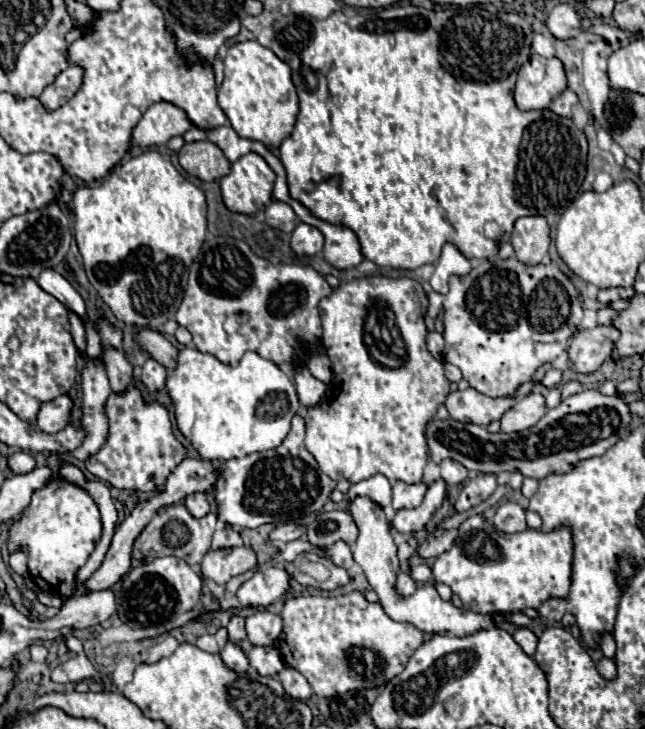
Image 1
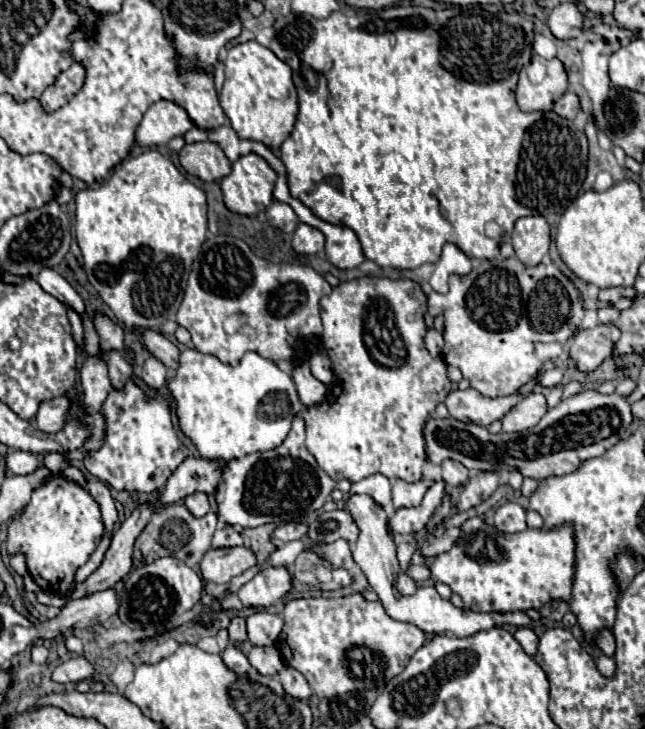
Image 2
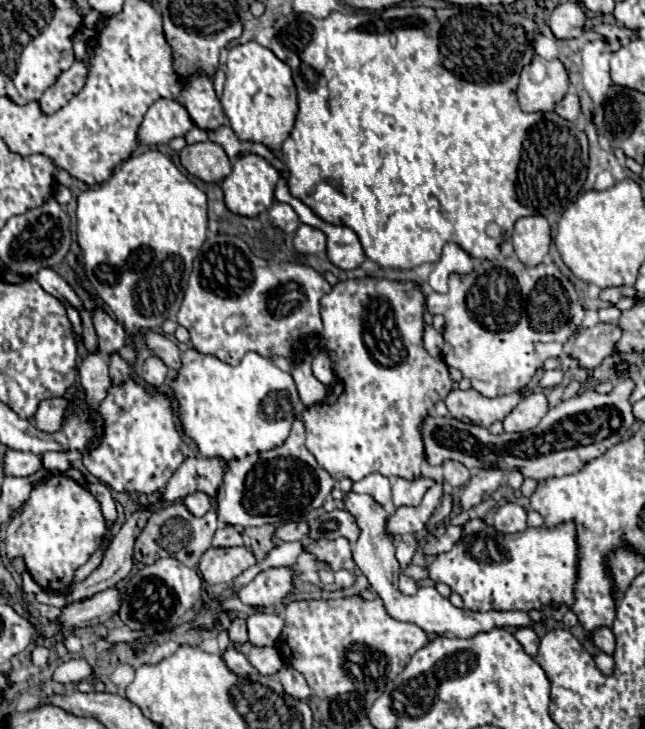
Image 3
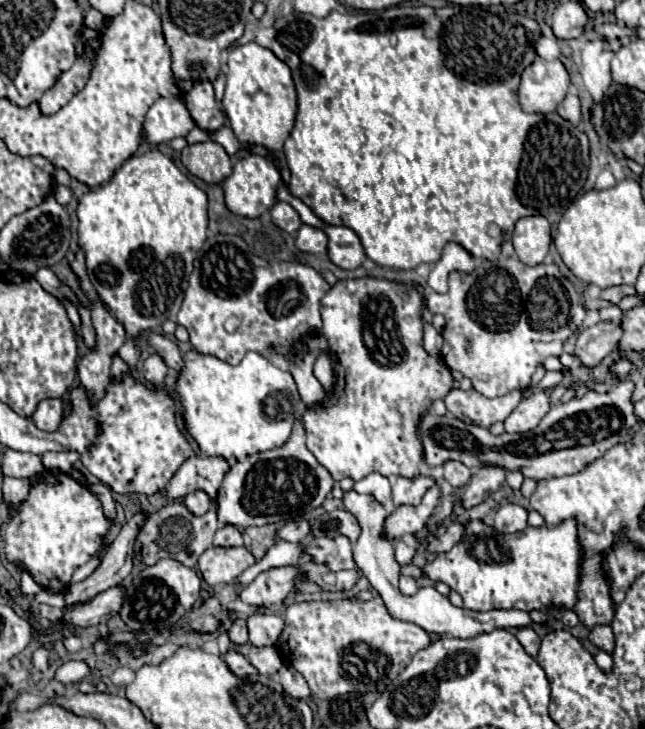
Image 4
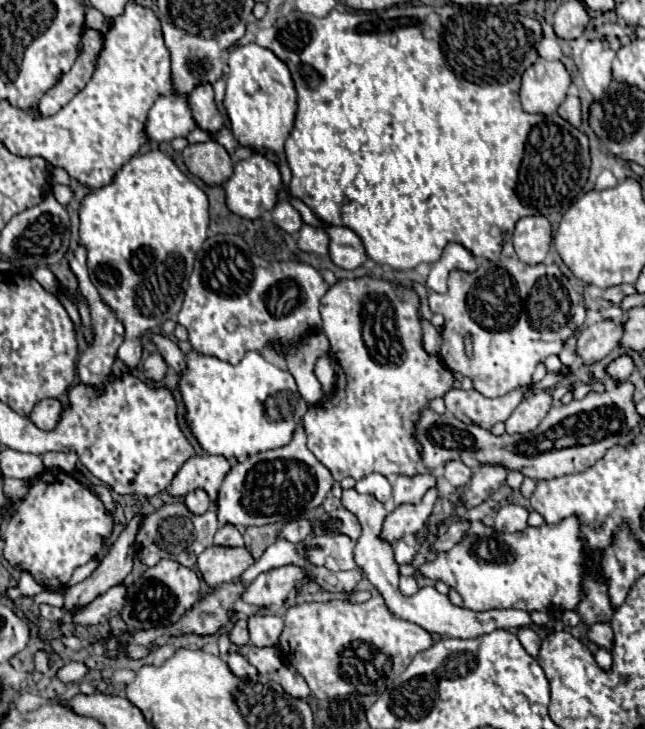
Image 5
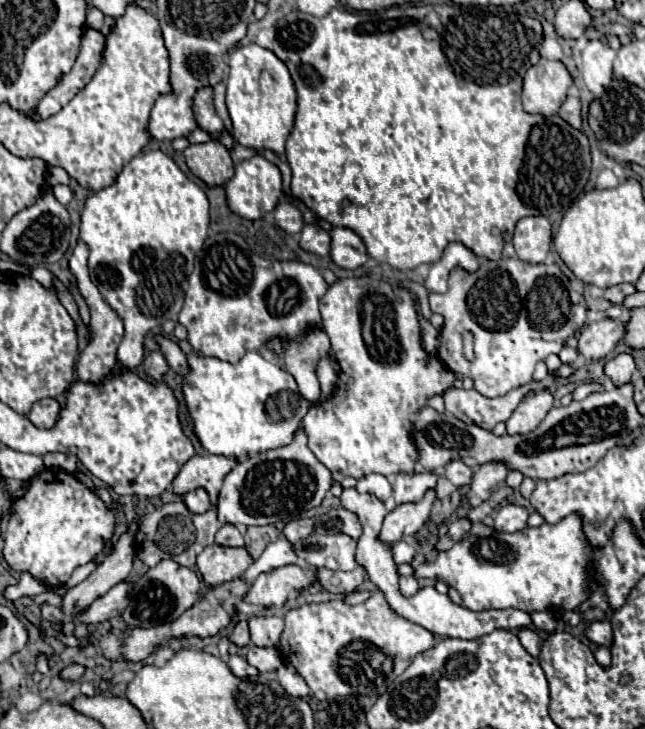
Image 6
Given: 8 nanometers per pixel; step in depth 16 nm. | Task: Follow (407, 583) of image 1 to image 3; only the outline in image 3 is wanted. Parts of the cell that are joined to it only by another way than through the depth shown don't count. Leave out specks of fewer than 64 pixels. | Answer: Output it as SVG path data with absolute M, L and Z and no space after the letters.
M400 574L400 580L398 580L398 590L400 590L402 594L416 594L418 584L416 584L416 582L414 582L410 576Z

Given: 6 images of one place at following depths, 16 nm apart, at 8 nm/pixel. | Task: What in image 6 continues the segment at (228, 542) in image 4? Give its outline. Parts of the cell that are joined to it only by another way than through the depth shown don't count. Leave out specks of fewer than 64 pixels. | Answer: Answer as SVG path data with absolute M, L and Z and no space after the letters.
M224 524L216 532L216 544L220 544L220 546L244 546L244 538L236 526Z

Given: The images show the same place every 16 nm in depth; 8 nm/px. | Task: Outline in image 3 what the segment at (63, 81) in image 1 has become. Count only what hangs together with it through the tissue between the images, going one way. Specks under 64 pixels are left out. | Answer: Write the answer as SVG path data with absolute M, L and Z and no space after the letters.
M74 62L72 68L62 72L56 78L56 84L52 84L52 88L44 92L44 96L40 98L42 110L46 114L60 110L60 106L64 106L84 86L86 74L88 74L88 66L84 62Z

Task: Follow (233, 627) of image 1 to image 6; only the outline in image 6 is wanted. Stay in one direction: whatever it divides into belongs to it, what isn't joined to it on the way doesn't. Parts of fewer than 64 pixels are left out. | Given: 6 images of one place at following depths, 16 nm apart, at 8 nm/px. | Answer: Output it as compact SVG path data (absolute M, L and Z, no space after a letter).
M238 620L238 622L236 622L230 640L232 640L236 646L248 646L248 644L250 644L250 632L248 632L248 622L246 622L246 620Z

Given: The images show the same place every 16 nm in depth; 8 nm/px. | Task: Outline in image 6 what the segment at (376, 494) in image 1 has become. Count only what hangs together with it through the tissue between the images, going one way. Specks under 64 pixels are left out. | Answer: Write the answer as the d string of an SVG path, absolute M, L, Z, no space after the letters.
M368 474L368 476L364 476L362 480L358 480L356 490L372 494L372 496L376 496L382 502L386 502L392 496L392 486L390 486L388 478L382 476L382 474Z

